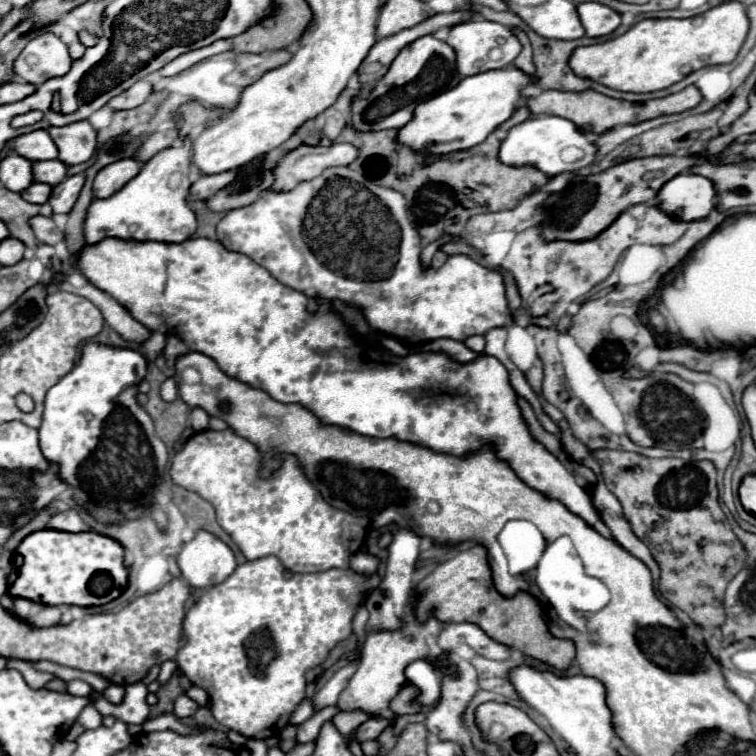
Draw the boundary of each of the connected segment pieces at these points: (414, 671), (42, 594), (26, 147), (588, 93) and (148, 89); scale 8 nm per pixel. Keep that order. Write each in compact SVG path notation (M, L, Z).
M416 660L406 668L406 678L420 690L420 704L434 704L440 698L442 680L428 660Z
M38 530L22 540L14 554L14 566L10 574L8 592L12 596L22 596L38 604L74 604L74 606L102 606L116 600L128 586L128 568L124 566L124 548L114 538L96 532L62 532L62 530Z
M34 130L30 134L22 134L14 138L14 152L18 152L30 162L54 160L58 156L58 148L50 140L50 134L46 130Z
M686 86L684 90L680 90L676 94L670 94L666 98L658 98L658 100L648 100L648 102L642 102L642 104L614 100L610 96L604 96L604 94L596 92L596 90L584 90L584 92L546 90L540 96L530 98L528 108L530 108L530 112L534 116L542 114L542 112L562 116L562 118L574 120L574 124L578 124L578 128L582 128L582 130L602 134L602 132L606 132L606 130L610 130L614 126L620 126L620 124L636 124L636 122L644 122L644 120L650 120L650 118L664 116L664 114L678 114L678 112L690 110L690 108L698 106L700 100L702 100L702 94L700 94L700 90L696 86Z
M138 80L134 86L130 86L128 90L124 90L122 94L114 96L114 98L108 102L108 106L112 106L114 110L136 108L136 106L144 104L150 94L152 94L152 84L146 82L146 80Z

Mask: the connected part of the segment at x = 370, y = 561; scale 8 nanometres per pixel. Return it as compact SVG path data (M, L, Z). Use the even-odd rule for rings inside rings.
M356 554L350 560L350 570L358 572L358 574L364 574L364 576L374 574L376 568L378 568L378 560L374 556L370 556L370 554Z

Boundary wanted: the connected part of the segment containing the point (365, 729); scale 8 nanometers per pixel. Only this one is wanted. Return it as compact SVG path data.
M374 716L374 718L370 718L368 722L364 722L362 726L356 728L354 738L356 738L358 742L374 740L374 738L378 738L378 736L382 734L382 730L386 730L392 722L394 722L394 720L388 720L388 718L382 718L382 716Z

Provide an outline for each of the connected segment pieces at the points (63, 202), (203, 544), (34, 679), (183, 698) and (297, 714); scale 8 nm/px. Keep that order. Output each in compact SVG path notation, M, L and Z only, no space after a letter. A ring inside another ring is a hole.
M74 174L70 178L66 178L64 182L60 182L58 186L52 188L52 194L50 194L50 204L54 208L56 214L68 214L70 208L74 206L80 190L84 186L84 176L82 174Z
M200 530L194 540L186 542L178 554L182 578L194 589L208 590L234 572L236 558L228 544L214 534Z
M8 660L8 668L18 668L22 672L26 684L30 684L30 688L42 688L46 682L50 682L52 678L56 678L54 674L34 670L32 664L26 662L26 660Z
M180 694L178 700L176 700L176 704L174 704L174 714L176 714L178 718L186 718L186 716L192 716L198 708L200 708L200 706L198 706L190 696Z
M304 698L300 704L298 704L298 708L292 712L292 716L290 716L290 724L302 724L302 722L306 722L310 716L314 716L316 714L316 710L314 710L314 704L312 704L312 700L310 698Z

